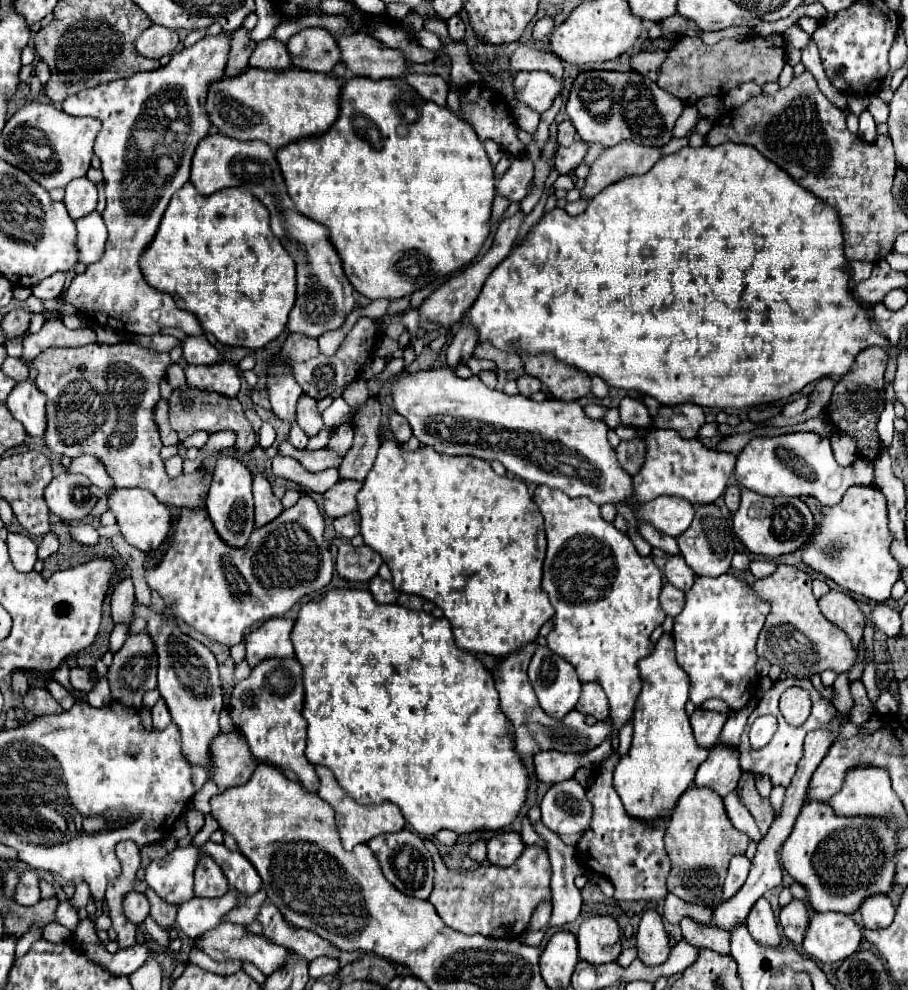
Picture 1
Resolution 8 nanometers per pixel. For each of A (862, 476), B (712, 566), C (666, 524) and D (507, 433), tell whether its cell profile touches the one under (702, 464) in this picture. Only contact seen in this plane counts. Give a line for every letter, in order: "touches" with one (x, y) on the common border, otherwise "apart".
A: touches (735, 466)
B: touches (704, 504)
C: touches (667, 495)
D: touches (632, 489)

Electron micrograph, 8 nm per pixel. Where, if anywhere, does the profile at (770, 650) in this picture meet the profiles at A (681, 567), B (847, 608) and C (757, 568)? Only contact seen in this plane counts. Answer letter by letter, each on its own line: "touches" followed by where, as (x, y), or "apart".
A: apart
B: touches (835, 625)
C: touches (769, 574)

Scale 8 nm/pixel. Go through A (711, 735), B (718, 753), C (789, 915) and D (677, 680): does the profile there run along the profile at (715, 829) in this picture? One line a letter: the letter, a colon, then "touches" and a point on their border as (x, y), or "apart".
A: apart
B: touches (709, 789)
C: apart
D: touches (676, 801)

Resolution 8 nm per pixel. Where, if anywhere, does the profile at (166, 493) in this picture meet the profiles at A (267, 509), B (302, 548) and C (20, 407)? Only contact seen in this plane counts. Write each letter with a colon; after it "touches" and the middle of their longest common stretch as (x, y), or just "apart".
A: apart
B: touches (192, 506)
C: touches (45, 397)

